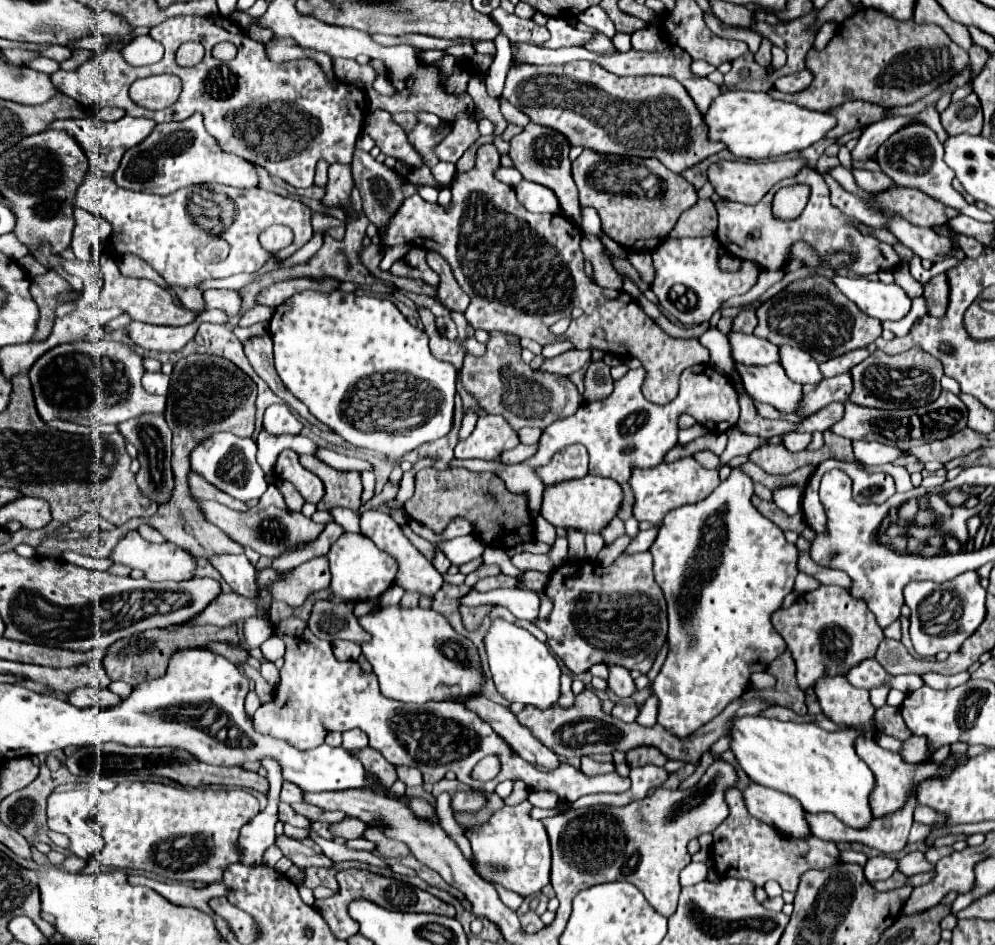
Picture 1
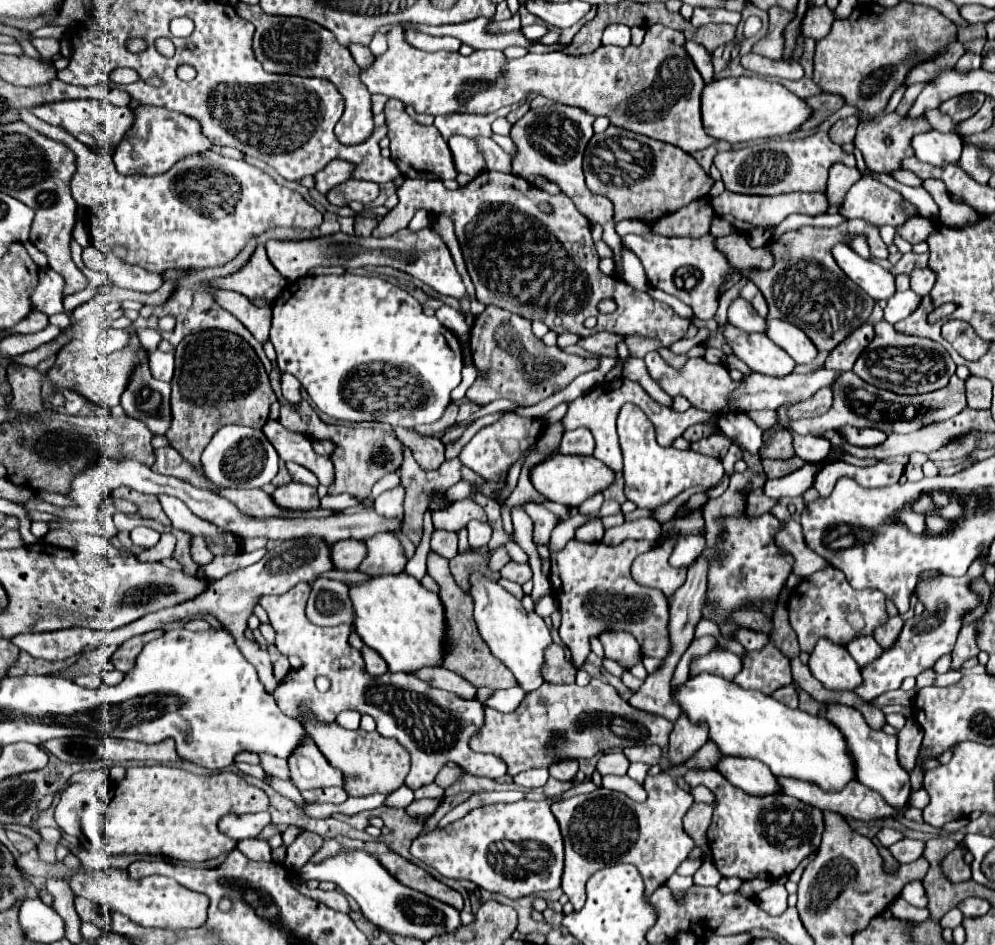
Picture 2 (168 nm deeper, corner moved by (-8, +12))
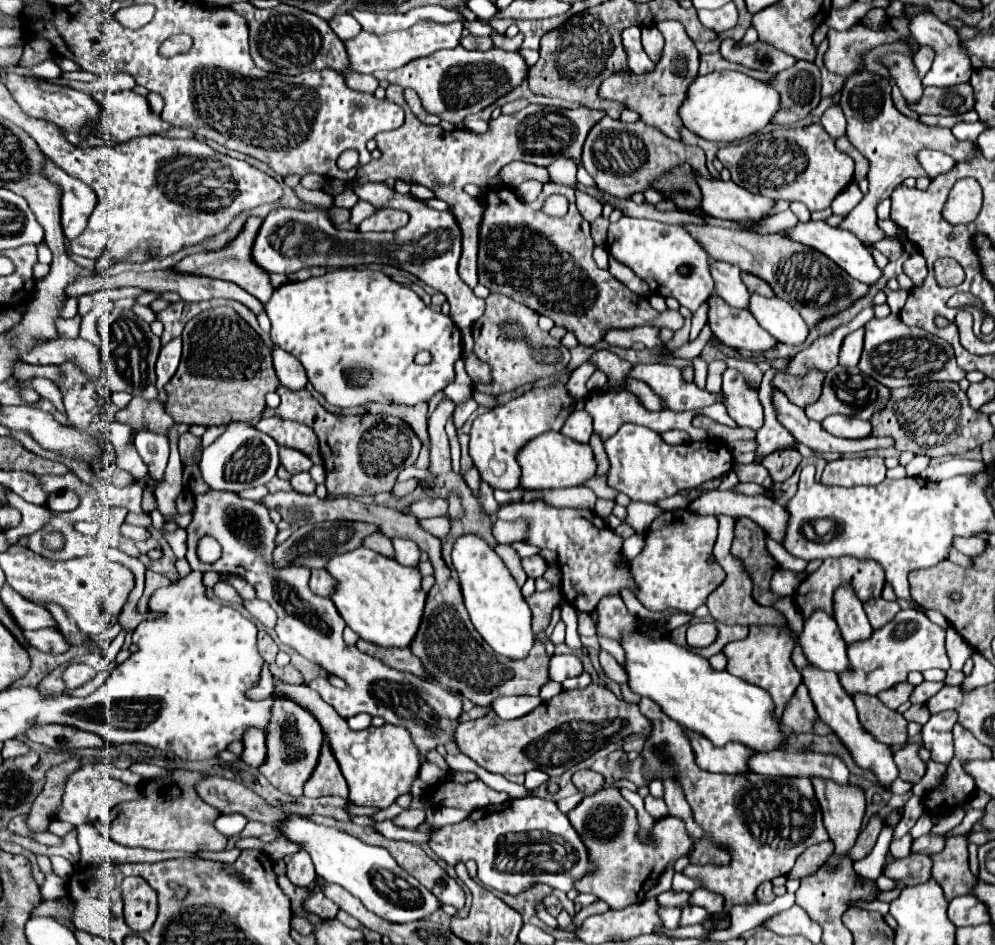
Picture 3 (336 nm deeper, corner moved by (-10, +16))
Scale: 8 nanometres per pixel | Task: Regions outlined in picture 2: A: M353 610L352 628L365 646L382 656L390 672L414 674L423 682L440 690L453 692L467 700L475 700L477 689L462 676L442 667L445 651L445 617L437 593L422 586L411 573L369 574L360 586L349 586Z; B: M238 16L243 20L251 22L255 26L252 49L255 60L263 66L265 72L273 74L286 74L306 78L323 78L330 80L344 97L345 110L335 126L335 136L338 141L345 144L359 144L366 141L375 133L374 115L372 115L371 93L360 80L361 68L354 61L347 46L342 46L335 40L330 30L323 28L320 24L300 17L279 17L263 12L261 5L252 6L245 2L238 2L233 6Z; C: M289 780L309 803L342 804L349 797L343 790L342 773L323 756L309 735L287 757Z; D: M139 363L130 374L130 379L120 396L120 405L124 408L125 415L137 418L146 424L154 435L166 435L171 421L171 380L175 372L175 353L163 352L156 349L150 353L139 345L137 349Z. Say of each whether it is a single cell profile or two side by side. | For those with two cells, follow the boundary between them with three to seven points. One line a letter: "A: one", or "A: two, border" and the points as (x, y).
A: two, border (440, 665), (420, 667), (412, 673)
B: one
C: two, border (342, 787), (340, 785), (329, 785), (306, 789), (303, 793)
D: two, border (149, 353), (149, 372), (157, 379), (170, 383)

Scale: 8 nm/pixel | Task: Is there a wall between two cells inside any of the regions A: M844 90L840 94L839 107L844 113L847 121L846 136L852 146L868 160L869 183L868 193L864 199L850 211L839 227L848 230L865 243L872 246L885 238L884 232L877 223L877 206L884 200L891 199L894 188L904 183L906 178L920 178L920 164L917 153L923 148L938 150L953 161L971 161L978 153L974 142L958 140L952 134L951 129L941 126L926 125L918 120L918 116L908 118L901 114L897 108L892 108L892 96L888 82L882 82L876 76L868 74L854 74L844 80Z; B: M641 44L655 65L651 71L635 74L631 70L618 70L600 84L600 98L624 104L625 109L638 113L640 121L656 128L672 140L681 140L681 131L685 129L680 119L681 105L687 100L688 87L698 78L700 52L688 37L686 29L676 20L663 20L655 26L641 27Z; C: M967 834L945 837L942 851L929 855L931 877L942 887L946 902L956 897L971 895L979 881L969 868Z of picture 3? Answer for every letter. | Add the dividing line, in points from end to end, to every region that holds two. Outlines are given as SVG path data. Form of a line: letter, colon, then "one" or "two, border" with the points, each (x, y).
A: one
B: two, border (656, 25), (655, 28), (663, 37), (664, 42), (660, 56), (655, 63)
C: one

